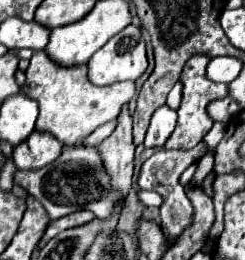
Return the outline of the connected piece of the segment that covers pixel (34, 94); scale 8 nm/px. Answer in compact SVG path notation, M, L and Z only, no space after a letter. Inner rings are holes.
M39 50L29 60L29 68L25 70L25 84L21 86L21 92L27 98L39 102L39 120L35 130L53 134L65 146L75 146L83 138L87 138L95 128L117 118L121 106L133 98L135 82L121 82L99 88L87 80L85 64L73 68L53 66L53 62Z

